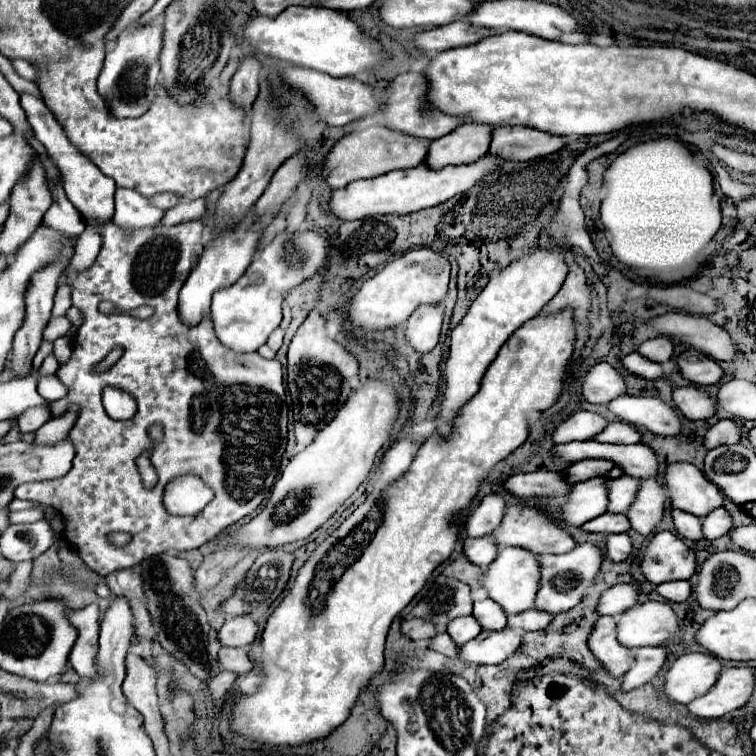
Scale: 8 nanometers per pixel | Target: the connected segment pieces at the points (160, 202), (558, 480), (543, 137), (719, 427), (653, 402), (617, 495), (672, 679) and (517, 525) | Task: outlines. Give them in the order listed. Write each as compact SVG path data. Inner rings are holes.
M163 192L163 194L153 196L151 200L153 200L153 204L157 204L159 208L167 210L167 208L171 208L171 206L175 206L175 204L179 202L179 196L177 196L177 194L171 194L171 192Z
M537 470L531 474L515 474L507 480L505 488L509 488L519 498L529 496L567 496L571 492L571 486L565 478L565 472L549 472L549 470Z
M501 126L493 130L493 140L489 154L513 160L533 160L539 156L547 156L559 152L569 142L567 136L549 134L529 126Z
M719 420L705 436L705 446L717 448L721 444L737 444L741 440L741 426L735 420Z
M619 396L607 404L607 408L621 420L633 426L643 426L653 434L677 436L683 430L683 424L675 408L667 406L659 398L641 398L641 396Z
M623 476L623 478L609 480L607 484L609 484L609 508L607 510L625 514L631 502L635 502L635 494L639 492L639 480L631 476Z
M683 654L667 670L663 692L675 702L693 702L711 690L719 670L723 670L723 664L711 654Z
M527 504L509 506L503 516L501 526L493 532L493 536L499 546L519 546L535 554L563 554L563 552L571 552L577 546L573 536L567 530L563 530L557 520L547 516L541 508L527 506Z

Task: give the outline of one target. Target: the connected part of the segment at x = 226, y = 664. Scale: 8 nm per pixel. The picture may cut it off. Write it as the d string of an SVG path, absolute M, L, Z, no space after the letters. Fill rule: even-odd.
M221 648L219 650L219 662L225 670L231 670L235 674L247 674L253 670L253 662L247 654L247 648Z

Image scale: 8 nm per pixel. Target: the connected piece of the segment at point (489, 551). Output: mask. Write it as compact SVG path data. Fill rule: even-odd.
M485 534L485 538L467 538L463 546L463 554L477 566L487 568L489 562L495 560L499 546L491 542L491 534Z

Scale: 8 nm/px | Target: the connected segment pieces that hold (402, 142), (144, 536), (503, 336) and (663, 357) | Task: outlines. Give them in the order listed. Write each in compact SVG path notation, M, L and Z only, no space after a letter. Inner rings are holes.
M373 124L365 130L359 132L351 132L347 136L343 136L333 150L327 154L325 158L325 180L327 184L337 190L343 188L355 180L365 180L365 178L375 178L381 174L387 174L391 170L399 170L399 168L413 168L425 162L427 158L427 150L429 150L429 140L423 138L415 138L409 134L399 134L397 130L385 130L385 126Z
M113 220L93 222L101 236L101 252L91 268L83 272L69 272L65 282L73 288L73 306L83 312L83 324L77 338L71 344L73 358L57 370L59 380L69 388L63 400L51 404L51 414L61 416L69 406L79 404L79 418L69 432L75 446L73 468L57 480L27 482L15 490L15 498L31 500L43 506L51 506L65 518L65 540L75 548L81 560L97 574L107 576L115 570L131 568L145 558L163 554L169 550L195 550L205 542L217 538L231 524L243 520L267 498L269 488L277 476L281 456L287 444L287 402L283 388L283 372L277 360L265 360L257 352L235 354L235 350L223 346L215 338L211 314L205 314L197 326L189 326L181 320L177 302L179 290L185 284L189 272L197 266L203 250L203 222L189 220L175 226L149 226L149 228L121 228ZM101 300L113 302L121 314L101 314L97 304ZM141 304L153 306L155 314L149 320L129 316L129 310ZM115 346L123 348L123 356L113 364L109 372L97 374L93 366L101 362ZM105 386L117 386L129 392L137 400L137 414L129 422L111 420L101 404L101 390ZM159 424L163 438L153 440L149 428ZM143 454L151 454L153 468L157 470L159 482L153 490L145 490L135 460ZM183 474L195 474L203 478L207 486L215 490L215 498L205 508L205 514L193 518L179 518L165 512L161 496L165 484ZM109 532L129 532L133 538L127 546L111 546L107 542Z
M549 248L529 250L527 256L513 260L505 266L497 276L489 280L483 292L475 298L465 318L451 332L449 360L445 362L445 402L441 404L441 412L437 418L437 430L447 436L451 432L449 418L457 414L457 410L479 390L479 382L487 370L487 366L495 360L503 342L527 320L537 316L543 306L559 292L567 276L567 264L561 256L557 256Z
M663 336L651 338L639 346L639 354L651 358L653 362L667 362L673 356L673 342L671 338L663 338Z

